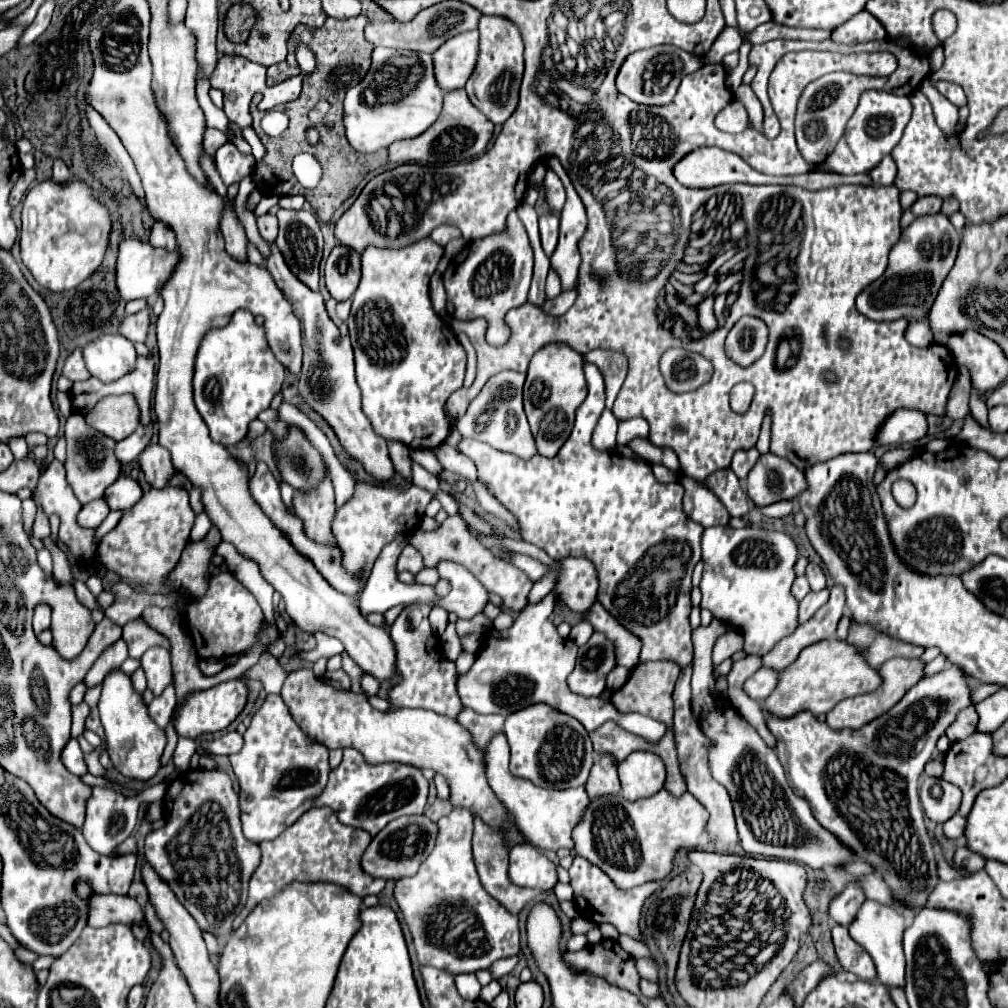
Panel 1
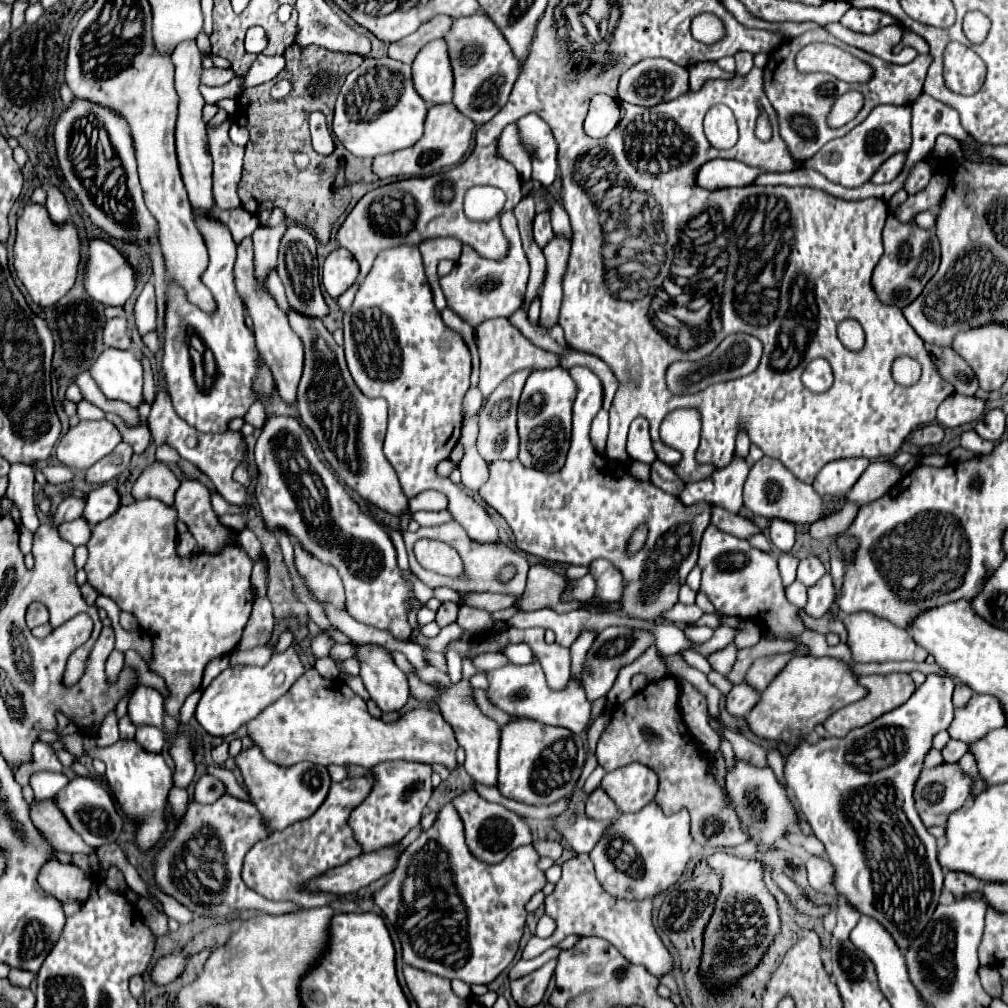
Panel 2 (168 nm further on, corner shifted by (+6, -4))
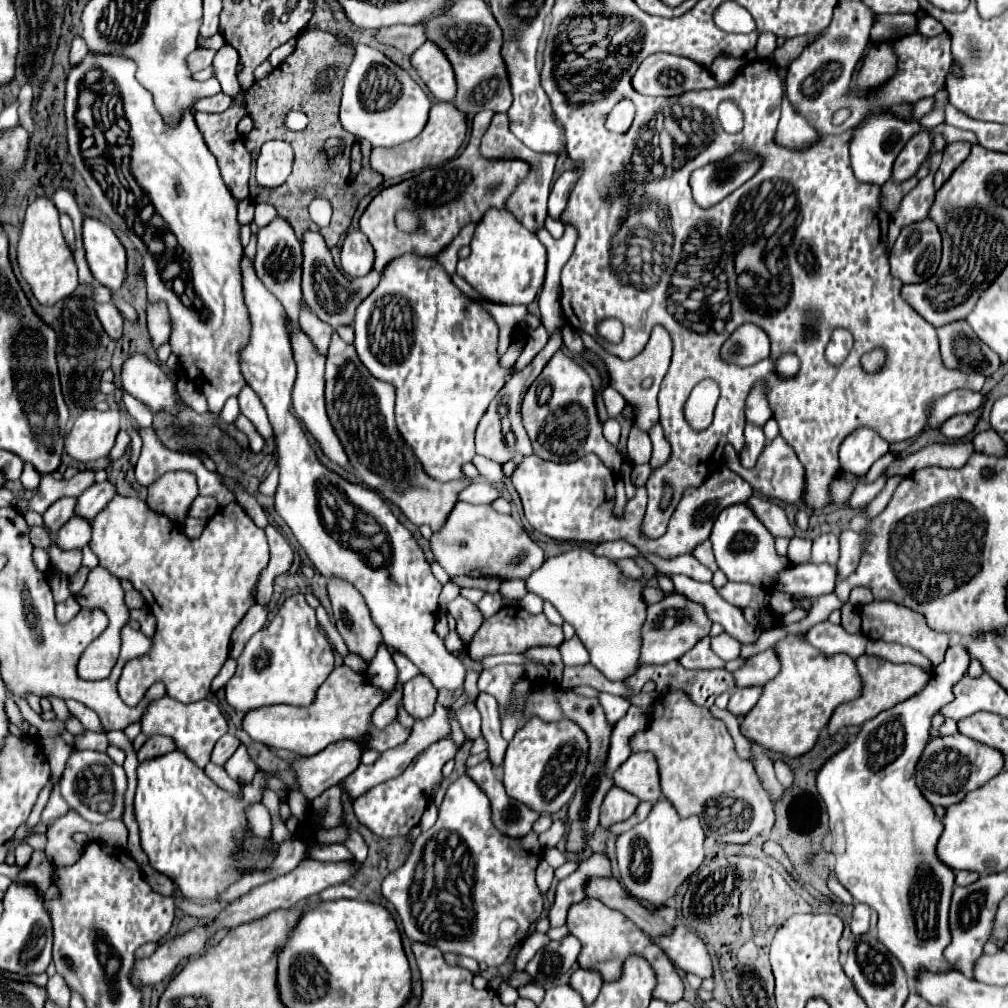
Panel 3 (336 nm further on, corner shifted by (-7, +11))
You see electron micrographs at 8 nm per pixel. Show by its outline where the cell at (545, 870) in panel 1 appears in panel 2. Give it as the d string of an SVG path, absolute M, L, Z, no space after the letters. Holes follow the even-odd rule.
M449 802L437 812L433 826L405 848L389 882L373 894L373 902L395 926L405 964L449 980L457 978L467 984L489 984L513 962L527 918L525 904L545 886L545 876L537 868L537 860L539 854L531 844L513 850L499 864L487 864L479 858L475 860L465 844L461 816Z

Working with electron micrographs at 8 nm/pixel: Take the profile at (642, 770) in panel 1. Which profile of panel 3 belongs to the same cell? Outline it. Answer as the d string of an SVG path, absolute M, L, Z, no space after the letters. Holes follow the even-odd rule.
M632 753L626 763L614 771L612 779L614 785L636 795L640 801L656 803L662 797L658 765L652 753Z

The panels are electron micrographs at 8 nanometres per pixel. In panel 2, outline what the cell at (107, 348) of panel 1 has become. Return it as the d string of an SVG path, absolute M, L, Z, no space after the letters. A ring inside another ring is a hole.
M107 348L103 352L103 356L99 356L99 360L91 366L91 376L93 376L93 380L97 382L97 386L101 388L101 392L107 398L127 402L133 408L143 404L143 366L137 360L135 352Z

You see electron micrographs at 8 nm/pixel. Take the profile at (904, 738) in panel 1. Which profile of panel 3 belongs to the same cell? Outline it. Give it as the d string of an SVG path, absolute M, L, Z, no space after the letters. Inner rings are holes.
M962 643L950 647L944 661L934 667L928 685L920 693L864 723L856 739L848 741L844 749L826 759L816 773L816 787L830 817L834 873L858 903L866 903L878 913L878 937L884 947L904 965L910 979L916 977L920 967L926 967L934 973L950 969L942 957L942 951L950 943L948 907L954 889L954 873L948 869L948 865L940 865L940 857L936 857L936 841L940 839L944 825L936 817L934 807L924 801L924 795L916 785L916 761L920 761L924 745L928 745L932 739L932 717L952 701L952 689L956 681L966 675L968 661L970 657Z

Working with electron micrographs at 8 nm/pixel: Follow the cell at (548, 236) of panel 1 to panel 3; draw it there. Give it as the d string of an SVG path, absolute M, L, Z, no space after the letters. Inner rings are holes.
M566 171L554 183L554 187L550 191L550 201L548 201L548 215L552 219L560 219L560 213L564 213L566 203L568 203L568 195L570 195L576 179L578 179L576 171Z

